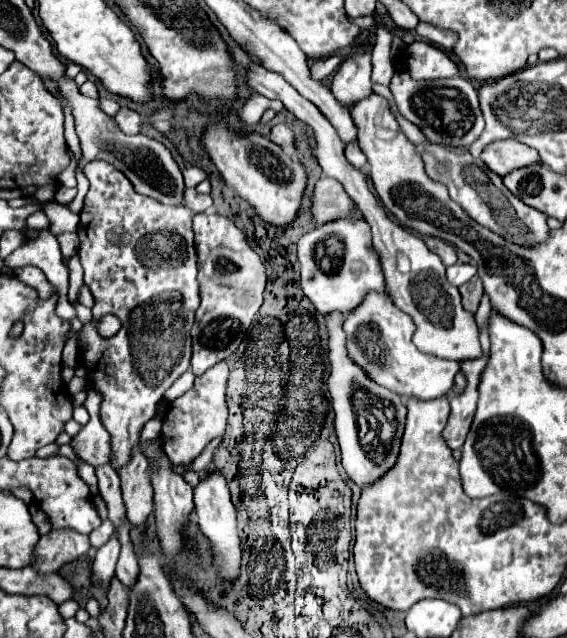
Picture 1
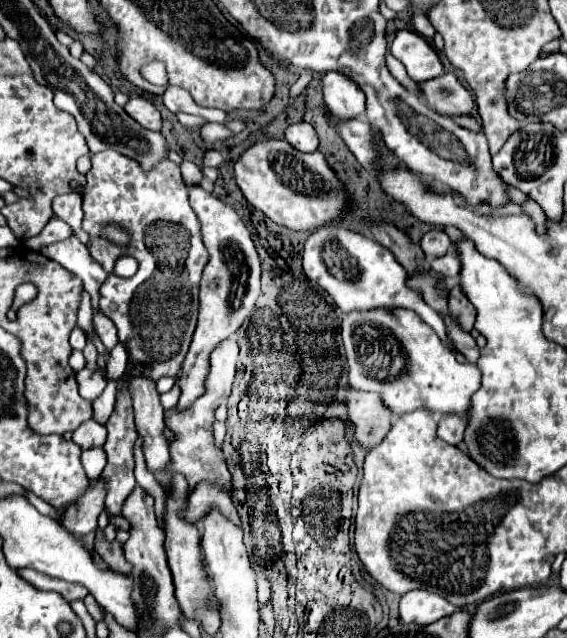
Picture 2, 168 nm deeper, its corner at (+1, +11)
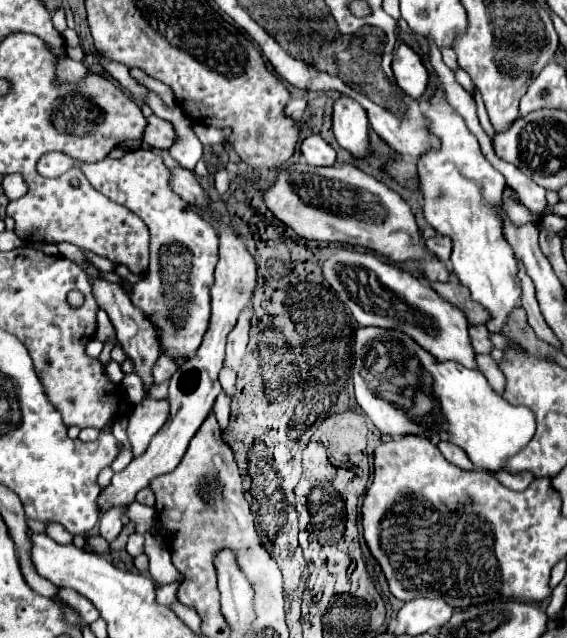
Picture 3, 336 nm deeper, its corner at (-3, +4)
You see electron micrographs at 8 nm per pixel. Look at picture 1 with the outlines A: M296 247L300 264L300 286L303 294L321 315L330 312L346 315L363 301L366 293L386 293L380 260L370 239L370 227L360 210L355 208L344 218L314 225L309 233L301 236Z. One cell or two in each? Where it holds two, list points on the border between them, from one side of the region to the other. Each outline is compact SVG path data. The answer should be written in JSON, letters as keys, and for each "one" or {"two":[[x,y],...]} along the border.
{"A":"one"}

